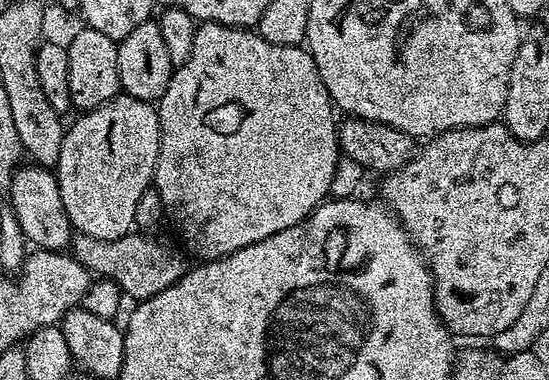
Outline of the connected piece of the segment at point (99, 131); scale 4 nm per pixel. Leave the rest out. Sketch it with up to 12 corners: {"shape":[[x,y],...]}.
{"shape":[[119,95],[62,134],[77,232],[135,228],[160,151],[157,108]]}

